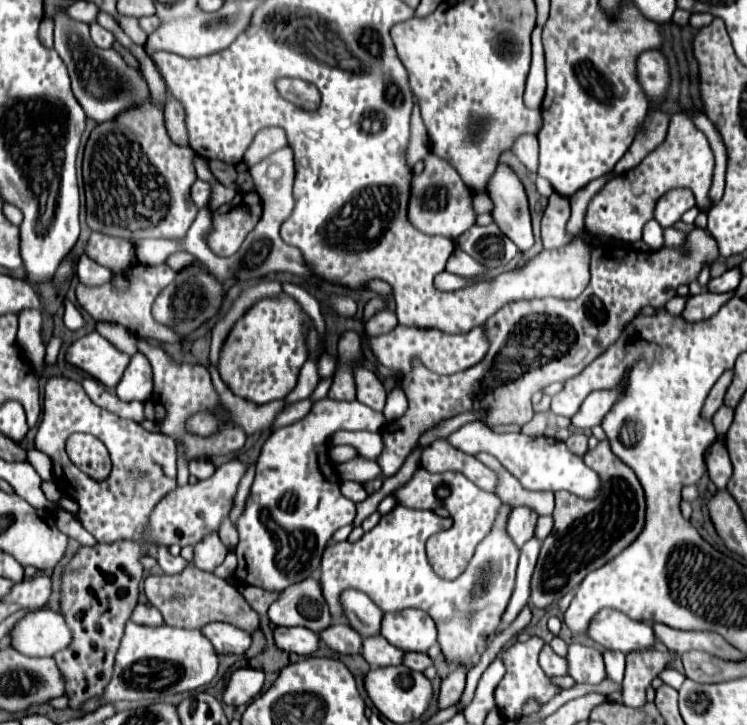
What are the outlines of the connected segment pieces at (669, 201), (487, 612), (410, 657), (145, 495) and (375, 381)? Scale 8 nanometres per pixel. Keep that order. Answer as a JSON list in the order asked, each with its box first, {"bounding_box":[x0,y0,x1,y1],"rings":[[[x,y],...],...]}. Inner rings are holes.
[{"bounding_box":[655,189,695,227],"rings":[[[675,189],[673,193],[667,193],[663,199],[659,199],[655,207],[655,219],[661,223],[661,227],[673,227],[677,221],[681,221],[681,215],[691,209],[695,203],[691,191],[687,189]]]},{"bounding_box":[321,505,519,667],"rings":[[[397,505],[391,513],[383,515],[381,521],[367,531],[357,543],[329,543],[325,553],[323,553],[323,561],[321,561],[321,591],[323,597],[329,605],[331,617],[335,621],[345,621],[345,611],[341,605],[341,593],[347,589],[363,589],[363,593],[367,593],[371,597],[371,601],[375,605],[381,607],[381,611],[389,613],[389,611],[399,611],[399,609],[421,609],[425,611],[437,625],[439,631],[439,645],[443,649],[443,655],[453,661],[453,663],[467,663],[471,667],[471,659],[475,655],[475,651],[479,649],[481,653],[485,651],[485,639],[489,635],[495,633],[495,627],[499,625],[499,619],[509,603],[513,585],[515,585],[515,569],[517,569],[517,559],[519,559],[519,551],[517,547],[511,543],[511,539],[507,539],[505,531],[503,531],[503,521],[495,523],[495,531],[491,531],[491,535],[487,539],[483,539],[469,563],[469,567],[463,571],[463,575],[455,581],[447,581],[441,579],[429,565],[427,555],[425,555],[425,541],[433,535],[439,533],[443,529],[447,529],[451,525],[451,519],[447,517],[439,517],[433,511],[421,511],[421,509],[409,509],[405,505]]]},{"bounding_box":[403,653,433,671],"rings":[[[405,653],[403,663],[413,671],[425,671],[425,669],[433,667],[433,661],[431,661],[431,657],[427,653]]]},{"bounding_box":[35,377,187,575],"rings":[[[47,377],[45,379],[45,395],[43,395],[43,419],[39,431],[35,435],[35,449],[43,451],[53,461],[53,481],[59,491],[79,503],[79,519],[83,527],[99,541],[99,543],[117,543],[117,541],[133,541],[145,547],[145,553],[157,559],[159,567],[167,575],[179,573],[187,561],[183,557],[173,557],[165,545],[155,543],[147,535],[149,517],[159,499],[171,493],[177,485],[177,443],[163,435],[143,429],[135,421],[127,421],[97,407],[83,387],[77,381],[67,377]],[[73,433],[89,433],[101,439],[101,443],[109,449],[113,467],[109,477],[93,479],[83,473],[65,453],[65,441]]]},{"bounding_box":[355,369,387,411],"rings":[[[361,369],[355,371],[356,384],[356,400],[367,407],[371,407],[373,411],[383,411],[385,409],[385,401],[387,401],[387,391],[383,387],[383,383],[379,381],[379,377],[373,371]]]}]

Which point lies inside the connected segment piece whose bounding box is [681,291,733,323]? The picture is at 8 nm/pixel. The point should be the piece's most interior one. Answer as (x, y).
(704, 306)

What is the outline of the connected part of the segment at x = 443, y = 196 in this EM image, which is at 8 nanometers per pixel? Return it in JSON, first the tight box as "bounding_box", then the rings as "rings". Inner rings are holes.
{"bounding_box":[407,133,477,239],"rings":[[[411,133],[407,159],[411,161],[421,159],[425,163],[425,169],[421,173],[415,173],[415,187],[411,195],[411,207],[409,207],[411,223],[427,235],[443,235],[451,239],[457,239],[461,233],[473,227],[477,221],[477,213],[473,209],[475,195],[469,187],[461,183],[459,173],[449,163],[443,163],[443,159],[431,153],[427,133]]]}

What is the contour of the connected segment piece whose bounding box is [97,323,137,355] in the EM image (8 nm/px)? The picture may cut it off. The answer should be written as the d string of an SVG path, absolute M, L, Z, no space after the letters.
M97 323L97 333L101 333L105 339L109 339L117 349L135 355L137 347L135 347L135 335L131 331L127 331L123 325L115 325L115 323Z

